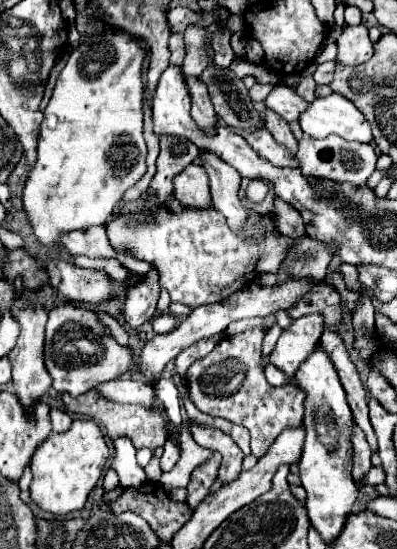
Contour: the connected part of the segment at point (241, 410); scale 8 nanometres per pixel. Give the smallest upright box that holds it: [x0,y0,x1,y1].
[186,329,306,457]

